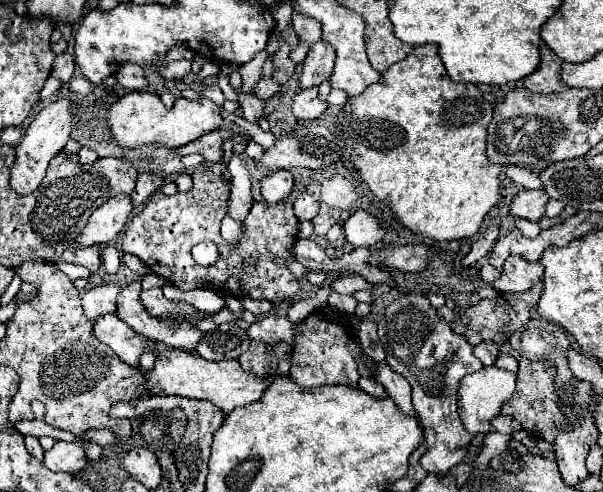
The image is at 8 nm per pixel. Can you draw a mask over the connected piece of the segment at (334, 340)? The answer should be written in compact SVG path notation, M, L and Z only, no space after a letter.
M317 310L307 320L297 324L297 336L295 336L295 348L291 356L291 370L289 376L301 386L301 388L313 388L323 384L345 384L345 386L357 386L359 372L355 358L361 356L361 346L349 336L343 318L329 316L325 310Z

